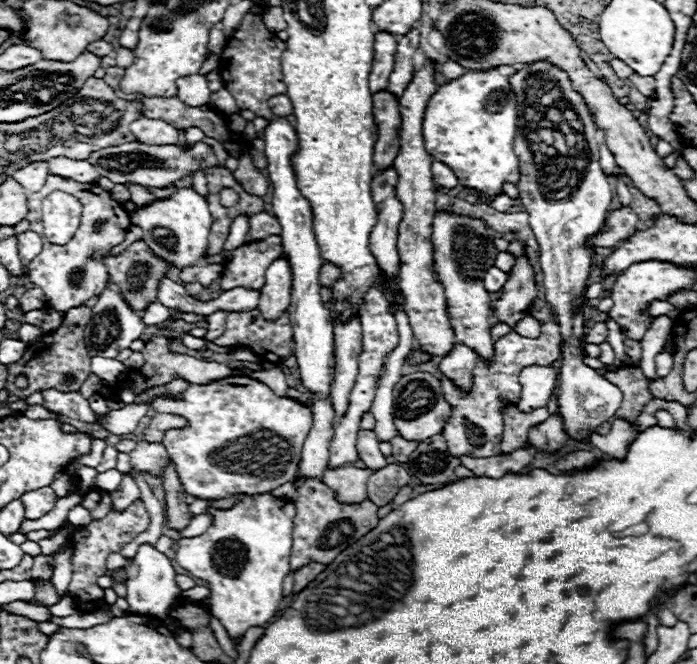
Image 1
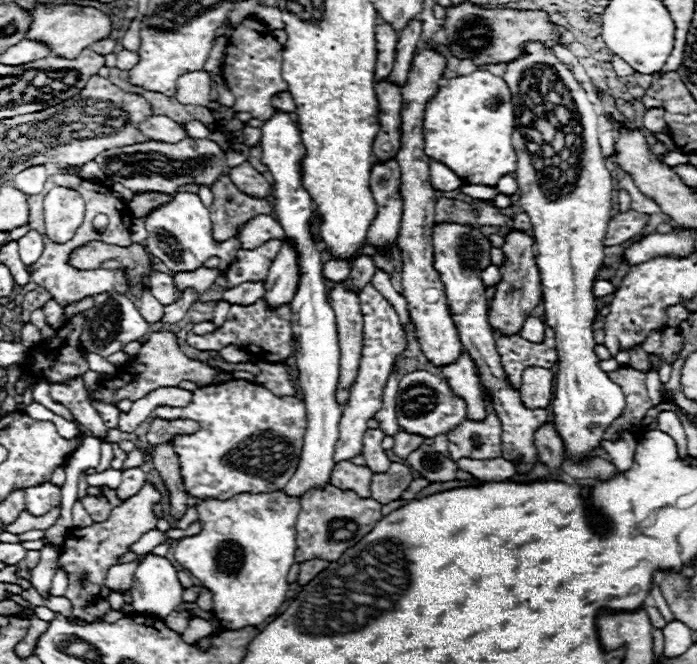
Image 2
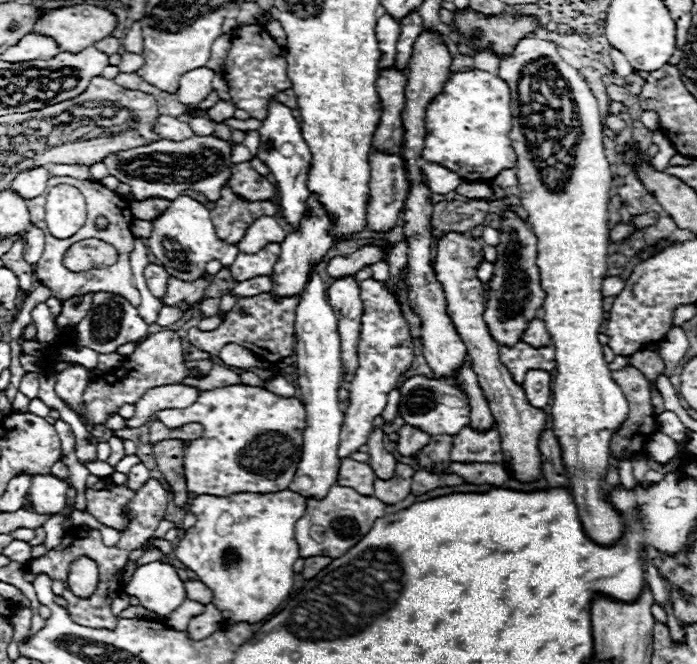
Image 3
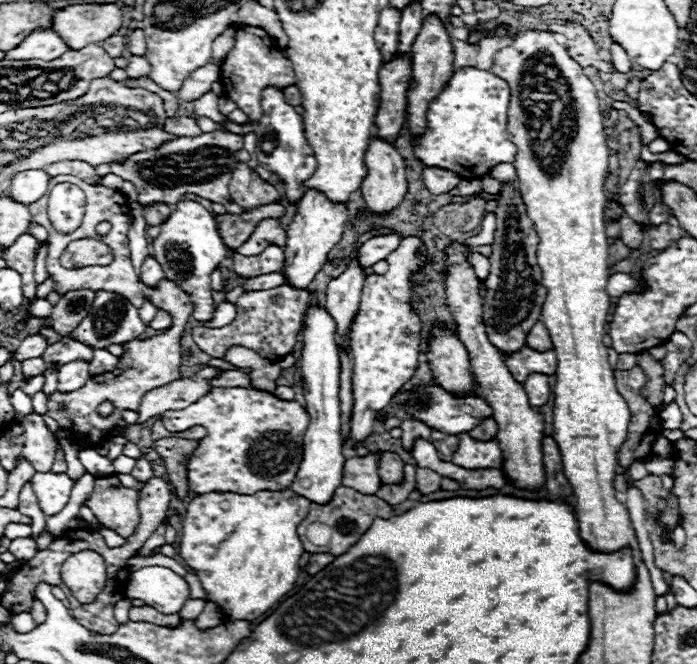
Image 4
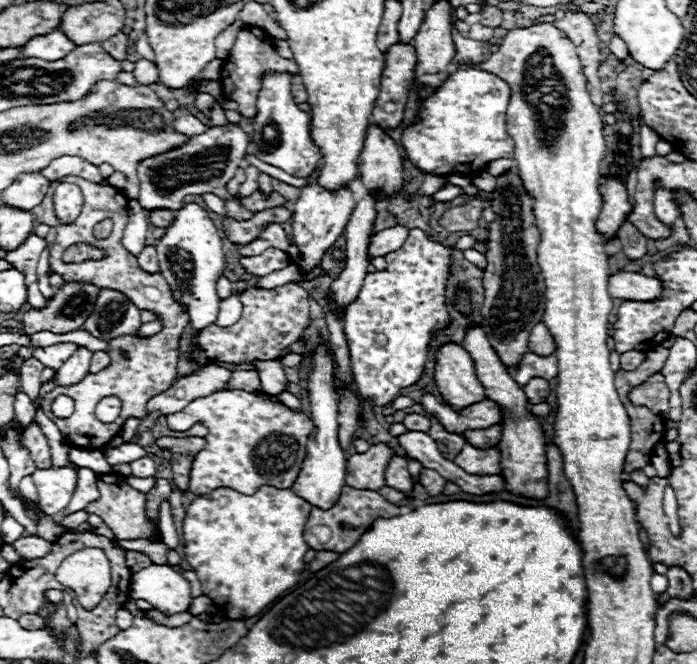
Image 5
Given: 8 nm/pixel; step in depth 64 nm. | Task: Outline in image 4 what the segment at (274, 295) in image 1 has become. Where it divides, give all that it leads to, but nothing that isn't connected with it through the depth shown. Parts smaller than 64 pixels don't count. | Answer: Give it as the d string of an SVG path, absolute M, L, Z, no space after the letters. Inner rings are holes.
M308 188L298 202L296 214L292 218L292 224L288 226L288 242L284 246L286 264L282 272L286 274L286 282L294 288L306 288L314 274L326 264L328 252L334 248L334 244L340 240L346 222L350 220L350 210L346 204L332 204L320 190Z

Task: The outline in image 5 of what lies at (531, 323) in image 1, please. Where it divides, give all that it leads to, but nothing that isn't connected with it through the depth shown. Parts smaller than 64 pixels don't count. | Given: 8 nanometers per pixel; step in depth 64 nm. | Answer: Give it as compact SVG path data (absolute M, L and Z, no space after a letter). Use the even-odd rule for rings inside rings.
M542 322L532 328L532 334L530 334L530 350L534 354L554 354L556 352L554 336L550 334L550 330Z

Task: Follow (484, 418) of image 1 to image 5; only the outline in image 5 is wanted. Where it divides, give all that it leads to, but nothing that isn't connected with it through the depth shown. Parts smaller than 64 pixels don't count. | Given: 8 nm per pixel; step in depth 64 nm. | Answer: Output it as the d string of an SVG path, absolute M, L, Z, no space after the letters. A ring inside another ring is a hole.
M526 352L520 362L520 368L512 370L510 374L512 374L512 378L520 378L522 386L534 376L542 376L542 378L550 380L550 378L558 376L558 360L554 354L552 356L536 356L532 352ZM466 442L454 462L470 474L500 474L500 452L494 448L478 450Z

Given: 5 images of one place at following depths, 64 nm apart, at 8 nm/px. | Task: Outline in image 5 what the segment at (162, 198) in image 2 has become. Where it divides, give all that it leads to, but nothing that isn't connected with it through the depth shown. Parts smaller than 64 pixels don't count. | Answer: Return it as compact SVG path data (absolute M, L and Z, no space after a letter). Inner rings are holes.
M152 210L150 212L150 224L156 228L168 228L174 222L176 212L172 210Z

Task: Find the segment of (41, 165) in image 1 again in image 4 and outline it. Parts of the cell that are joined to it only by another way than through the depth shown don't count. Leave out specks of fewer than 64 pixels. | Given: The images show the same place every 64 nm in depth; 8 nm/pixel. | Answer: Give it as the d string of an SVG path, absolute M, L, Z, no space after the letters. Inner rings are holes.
M24 170L14 176L8 196L12 196L14 202L24 202L30 206L48 192L48 182L50 176L44 170Z

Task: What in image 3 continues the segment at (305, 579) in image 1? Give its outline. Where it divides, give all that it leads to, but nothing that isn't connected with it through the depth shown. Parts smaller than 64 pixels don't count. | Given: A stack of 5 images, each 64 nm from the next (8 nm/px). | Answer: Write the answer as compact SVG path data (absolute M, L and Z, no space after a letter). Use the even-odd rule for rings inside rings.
M312 556L312 558L306 558L302 576L304 576L306 580L308 580L308 578L314 578L314 576L316 576L322 568L326 568L330 562L332 562L332 558L324 558L324 556Z

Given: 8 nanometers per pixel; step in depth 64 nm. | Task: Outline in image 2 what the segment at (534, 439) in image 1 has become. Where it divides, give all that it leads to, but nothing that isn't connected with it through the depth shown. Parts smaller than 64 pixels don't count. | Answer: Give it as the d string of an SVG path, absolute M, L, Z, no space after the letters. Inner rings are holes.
M546 422L542 428L538 428L536 450L544 466L548 466L550 470L560 470L564 462L564 444L552 422Z

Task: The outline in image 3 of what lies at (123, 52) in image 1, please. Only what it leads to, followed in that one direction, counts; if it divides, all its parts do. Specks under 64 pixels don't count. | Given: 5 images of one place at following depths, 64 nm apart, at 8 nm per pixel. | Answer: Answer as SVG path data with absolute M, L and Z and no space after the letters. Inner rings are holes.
M128 52L122 54L122 62L118 64L120 72L126 72L126 74L136 74L142 66L144 66L144 58L140 54L128 54Z

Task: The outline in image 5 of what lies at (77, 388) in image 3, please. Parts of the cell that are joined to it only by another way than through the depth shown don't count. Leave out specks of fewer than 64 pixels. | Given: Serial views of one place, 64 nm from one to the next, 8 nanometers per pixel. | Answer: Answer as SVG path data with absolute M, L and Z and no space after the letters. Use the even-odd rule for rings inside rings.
M78 346L76 354L72 354L72 358L68 358L60 368L58 368L58 384L60 386L70 386L80 382L86 374L88 374L88 366L90 366L90 358L92 352L86 346Z

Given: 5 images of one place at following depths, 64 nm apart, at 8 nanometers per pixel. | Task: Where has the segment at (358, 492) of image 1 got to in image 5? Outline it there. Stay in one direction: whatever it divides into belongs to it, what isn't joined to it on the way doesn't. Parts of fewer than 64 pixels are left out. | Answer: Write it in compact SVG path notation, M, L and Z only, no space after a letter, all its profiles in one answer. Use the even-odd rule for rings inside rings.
M372 444L364 454L354 454L346 462L346 484L366 490L384 486L384 472L396 452L386 444Z

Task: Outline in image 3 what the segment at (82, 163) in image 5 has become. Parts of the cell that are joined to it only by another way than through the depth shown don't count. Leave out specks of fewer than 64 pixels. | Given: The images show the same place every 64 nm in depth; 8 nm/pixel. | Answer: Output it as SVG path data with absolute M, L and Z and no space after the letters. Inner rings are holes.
M47 164L45 166L50 176L74 176L80 180L94 180L90 176L90 168L82 164Z

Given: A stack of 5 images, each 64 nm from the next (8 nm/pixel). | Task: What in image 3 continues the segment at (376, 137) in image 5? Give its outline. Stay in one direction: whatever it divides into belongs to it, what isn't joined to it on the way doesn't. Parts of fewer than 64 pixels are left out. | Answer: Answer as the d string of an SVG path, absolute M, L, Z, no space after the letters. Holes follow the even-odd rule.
M372 150L368 156L368 224L372 230L390 230L396 224L398 212L408 196L408 178L404 160L398 154Z

